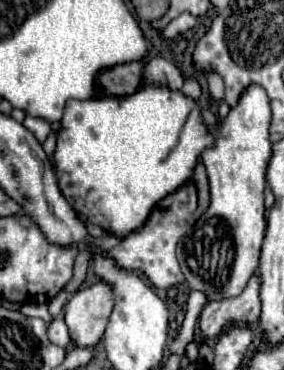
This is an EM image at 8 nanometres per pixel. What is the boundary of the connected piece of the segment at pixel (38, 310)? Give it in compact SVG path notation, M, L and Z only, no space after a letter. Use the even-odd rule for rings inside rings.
M23 303L19 311L24 313L24 315L28 315L28 317L40 317L40 319L44 319L44 321L52 321L52 319L54 319L54 317L48 313L48 305L46 305L46 303L44 303L44 305Z

